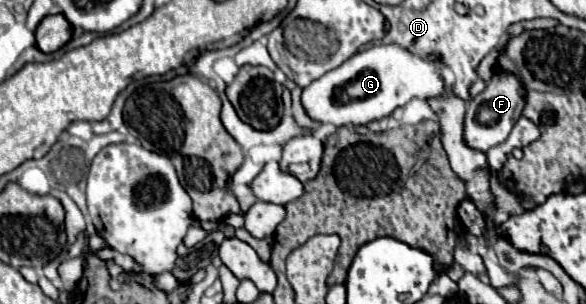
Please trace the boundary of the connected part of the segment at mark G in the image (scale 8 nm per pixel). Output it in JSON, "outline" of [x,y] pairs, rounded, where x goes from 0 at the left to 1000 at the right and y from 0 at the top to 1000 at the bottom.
{"outline":[[[638,148],[611,168],[577,227],[532,266],[515,299],[515,345],[522,372],[546,405],[625,411],[631,398],[662,385],[672,359],[689,352],[703,326],[730,332],[761,313],[761,273],[747,227],[751,188],[706,181],[683,148]]]}

